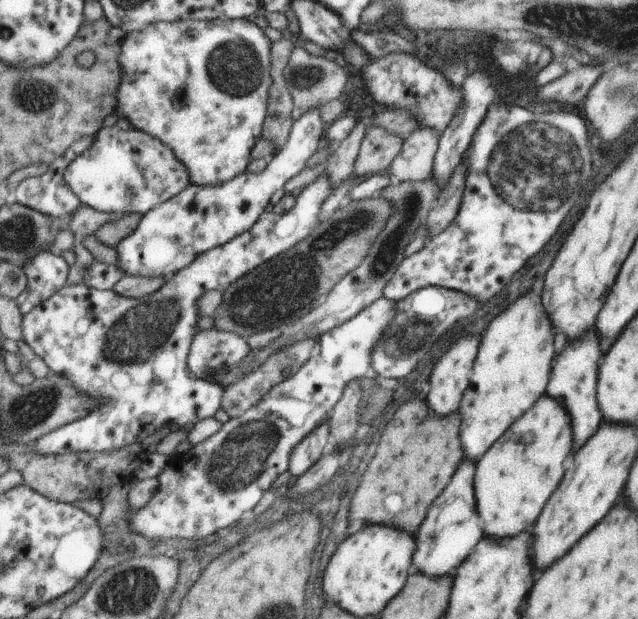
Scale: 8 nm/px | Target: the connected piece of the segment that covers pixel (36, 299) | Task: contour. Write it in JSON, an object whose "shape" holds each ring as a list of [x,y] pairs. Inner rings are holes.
{"shape":[[[44,249],[25,264],[29,287],[17,301],[22,312],[28,314],[43,302],[50,300],[70,280],[72,267],[55,249]]]}

